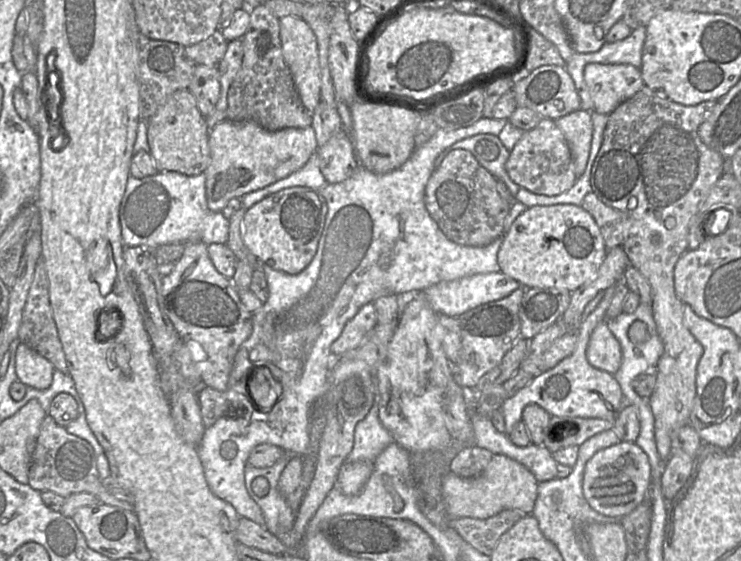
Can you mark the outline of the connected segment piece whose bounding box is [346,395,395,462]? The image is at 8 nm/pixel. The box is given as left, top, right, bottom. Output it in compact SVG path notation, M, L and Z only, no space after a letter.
M375 395L375 403L370 412L356 425L353 449L346 461L373 462L392 443L395 443L393 436L379 419L379 409Z

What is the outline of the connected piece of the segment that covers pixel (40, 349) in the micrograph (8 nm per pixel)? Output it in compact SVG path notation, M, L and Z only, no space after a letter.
M40 258L36 264L33 281L31 283L28 297L22 312L18 338L21 342L38 352L41 356L48 359L54 365L55 369L60 370L64 374L69 374L62 343L60 341L57 326L53 318L49 297L49 280L42 258Z

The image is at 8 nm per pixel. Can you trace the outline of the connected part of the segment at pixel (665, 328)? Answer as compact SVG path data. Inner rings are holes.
M644 85L608 114L602 143L590 174L592 192L607 206L627 214L628 231L622 248L630 266L645 277L652 289L653 315L664 351L654 369L656 384L647 400L655 418L657 450L664 462L672 453L673 432L689 425L697 392L697 367L703 355L702 345L685 325L684 303L675 292L674 269L677 261L688 250L691 219L711 188L724 174L724 158L708 147L698 135L700 124L711 115L717 102L708 100L697 105L682 105Z

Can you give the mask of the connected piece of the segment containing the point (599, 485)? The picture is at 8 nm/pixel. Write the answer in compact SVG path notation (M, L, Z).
M620 441L601 449L585 465L583 495L590 507L601 515L622 518L642 503L651 486L651 465L646 453L635 443Z

